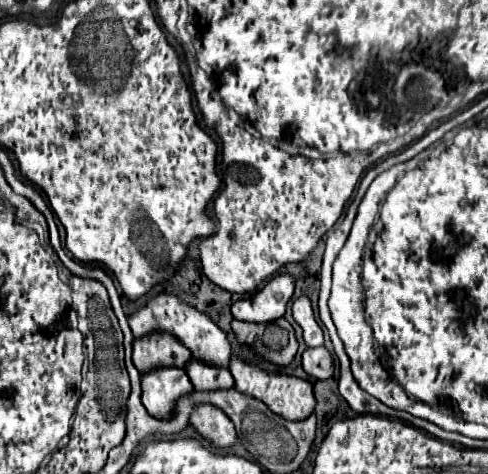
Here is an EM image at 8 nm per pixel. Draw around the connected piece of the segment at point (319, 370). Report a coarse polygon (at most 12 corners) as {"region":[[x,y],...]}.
{"region":[[325,346],[303,352],[303,370],[315,380],[333,376]]}

